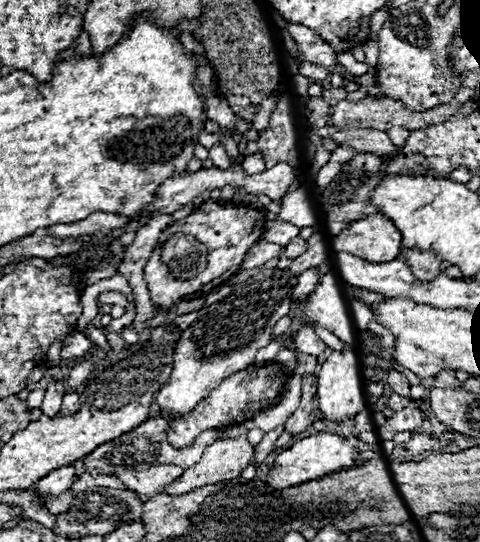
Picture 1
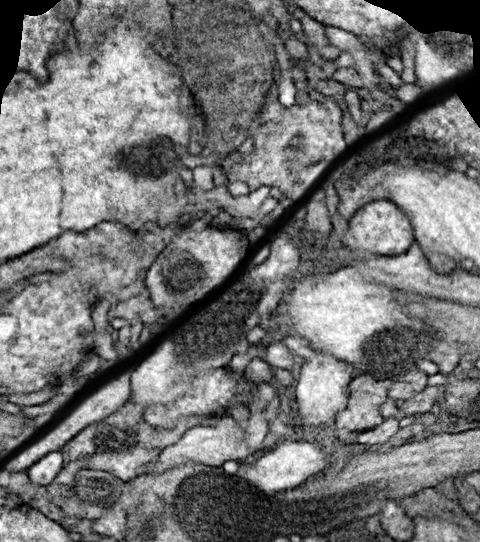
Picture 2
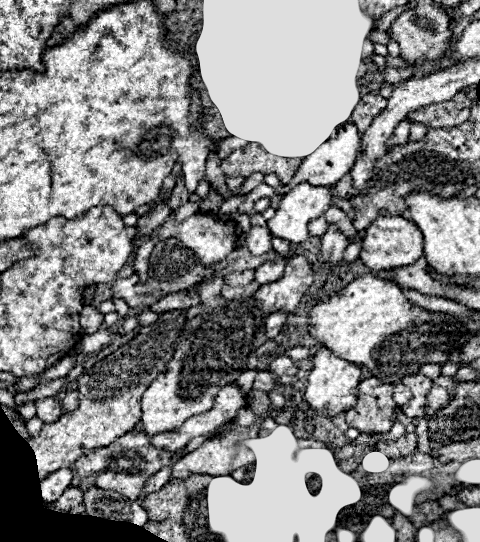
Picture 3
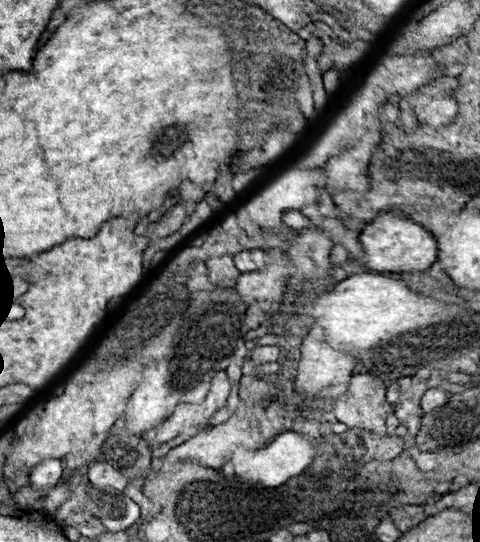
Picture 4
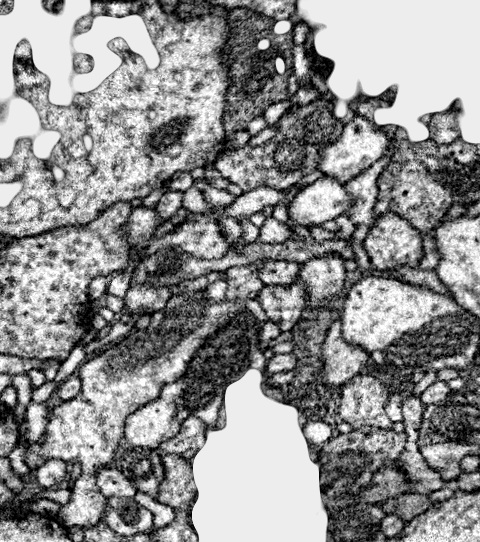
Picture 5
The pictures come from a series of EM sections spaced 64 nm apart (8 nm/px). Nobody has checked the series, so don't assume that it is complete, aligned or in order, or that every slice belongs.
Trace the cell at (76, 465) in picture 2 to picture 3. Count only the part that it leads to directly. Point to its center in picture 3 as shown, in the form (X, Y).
(73, 497)

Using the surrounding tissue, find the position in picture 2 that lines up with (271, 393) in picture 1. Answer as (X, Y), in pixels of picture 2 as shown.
(250, 399)

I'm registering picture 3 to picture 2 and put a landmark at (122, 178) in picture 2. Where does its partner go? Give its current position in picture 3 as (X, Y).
(112, 164)

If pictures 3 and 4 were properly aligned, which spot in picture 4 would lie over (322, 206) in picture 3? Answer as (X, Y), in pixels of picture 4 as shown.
(295, 195)

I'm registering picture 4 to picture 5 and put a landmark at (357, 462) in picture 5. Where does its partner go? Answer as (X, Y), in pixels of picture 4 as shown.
(351, 463)

